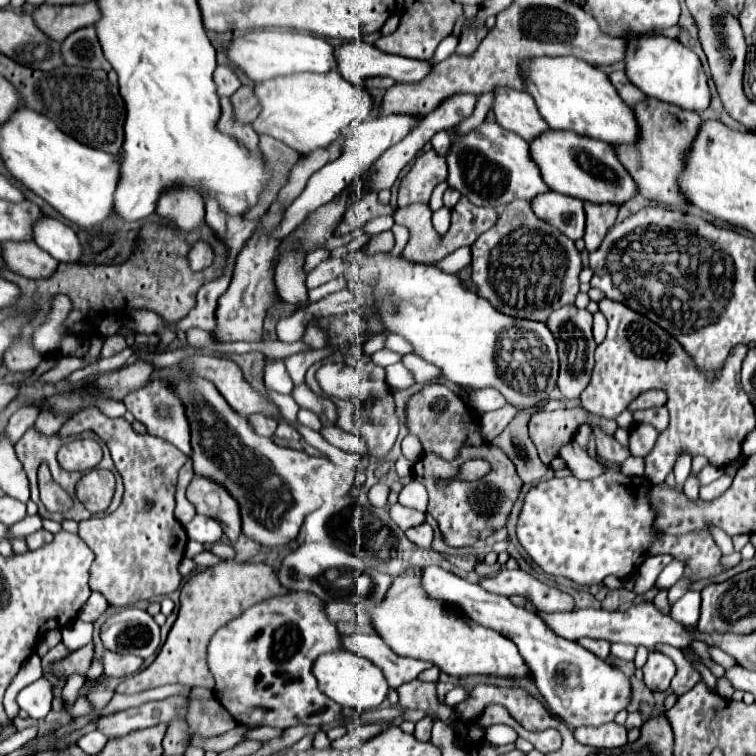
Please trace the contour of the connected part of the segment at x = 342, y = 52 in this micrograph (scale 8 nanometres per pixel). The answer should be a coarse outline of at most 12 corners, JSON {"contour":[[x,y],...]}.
{"contour":[[366,41],[334,49],[336,71],[358,87],[370,77],[420,81],[428,61],[388,55]]}

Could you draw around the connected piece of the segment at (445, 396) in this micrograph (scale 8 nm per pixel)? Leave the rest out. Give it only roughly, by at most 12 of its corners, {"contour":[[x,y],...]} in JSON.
{"contour":[[442,383],[410,397],[406,427],[448,461],[482,445],[478,419]]}

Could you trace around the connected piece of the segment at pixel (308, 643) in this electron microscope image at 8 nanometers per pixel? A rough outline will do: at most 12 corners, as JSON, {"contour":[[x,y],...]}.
{"contour":[[288,593],[214,633],[214,695],[238,723],[340,717],[312,661],[340,649],[324,601]]}

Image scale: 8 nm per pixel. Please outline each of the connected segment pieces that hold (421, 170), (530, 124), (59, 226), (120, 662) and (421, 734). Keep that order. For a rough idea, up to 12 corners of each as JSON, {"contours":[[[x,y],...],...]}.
{"contours":[[[434,149],[422,153],[404,175],[398,207],[428,203],[446,181],[446,161]],[[496,87],[496,123],[526,141],[548,131],[532,97]],[[54,217],[32,223],[32,241],[56,261],[76,261],[84,249]],[[104,651],[104,673],[128,677],[140,671],[144,659]],[[432,719],[416,723],[416,739],[430,739]]]}

